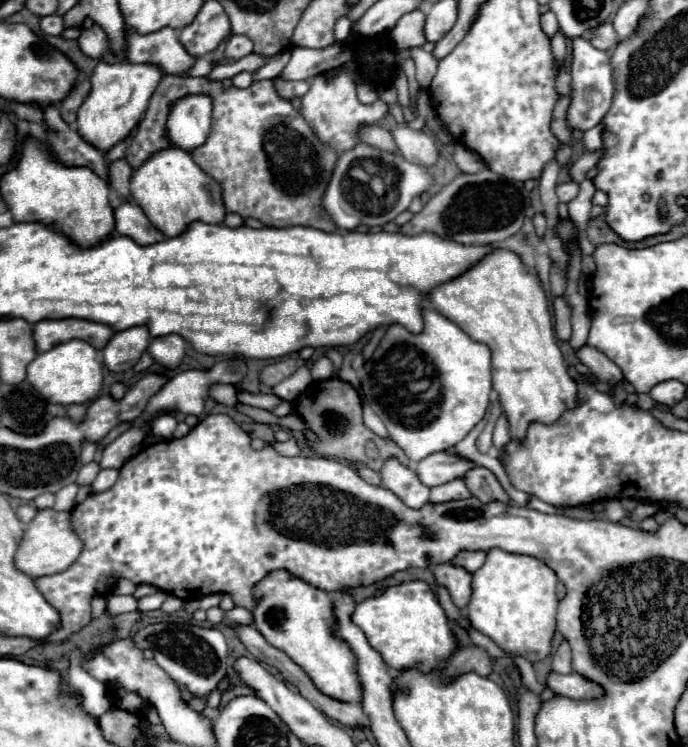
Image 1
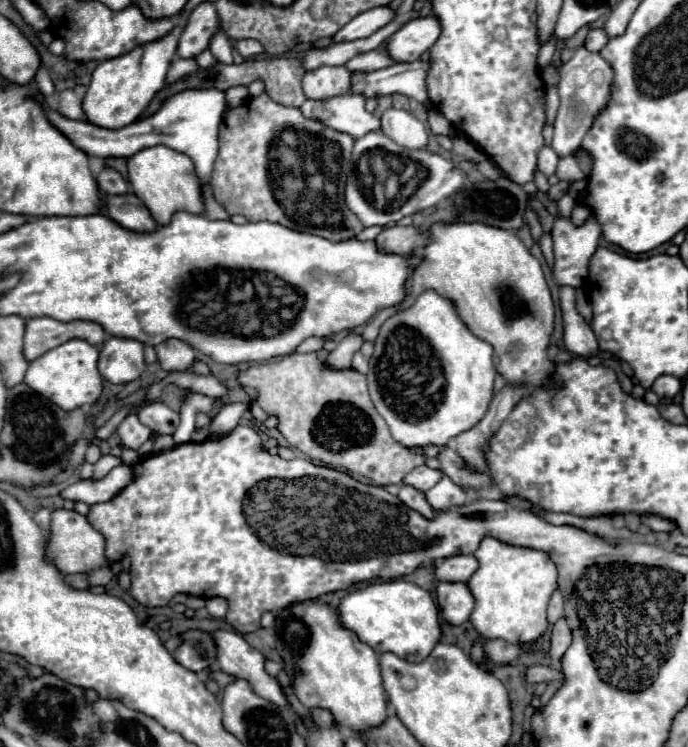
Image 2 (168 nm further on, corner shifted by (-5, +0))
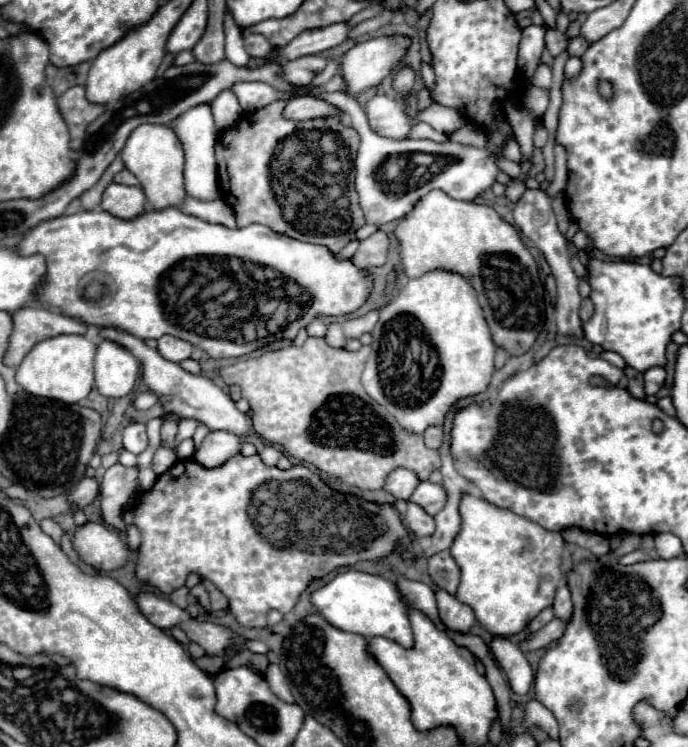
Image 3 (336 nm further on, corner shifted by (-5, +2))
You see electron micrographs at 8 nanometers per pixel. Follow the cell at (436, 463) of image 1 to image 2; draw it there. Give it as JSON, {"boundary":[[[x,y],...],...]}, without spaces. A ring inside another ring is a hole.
{"boundary":[[[421,465],[421,467],[411,469],[411,471],[403,477],[401,485],[411,485],[411,487],[415,487],[415,489],[419,489],[419,491],[427,491],[427,489],[431,489],[441,477],[443,477],[441,471],[429,469],[427,465]]]}

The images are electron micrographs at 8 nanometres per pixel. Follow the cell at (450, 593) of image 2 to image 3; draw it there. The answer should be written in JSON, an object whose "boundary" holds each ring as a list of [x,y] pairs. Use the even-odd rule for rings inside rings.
{"boundary":[[[439,589],[435,595],[437,595],[441,621],[453,631],[467,633],[475,623],[473,609],[469,605],[461,603],[455,595],[449,595],[449,591],[445,591],[445,589]]]}

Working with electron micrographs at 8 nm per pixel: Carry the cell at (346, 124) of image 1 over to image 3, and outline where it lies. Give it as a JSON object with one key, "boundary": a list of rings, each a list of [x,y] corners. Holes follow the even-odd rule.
{"boundary":[[[305,55],[295,61],[289,61],[283,65],[281,75],[293,83],[293,85],[309,85],[315,77],[315,71],[323,71],[327,65],[327,59],[321,55]]]}

